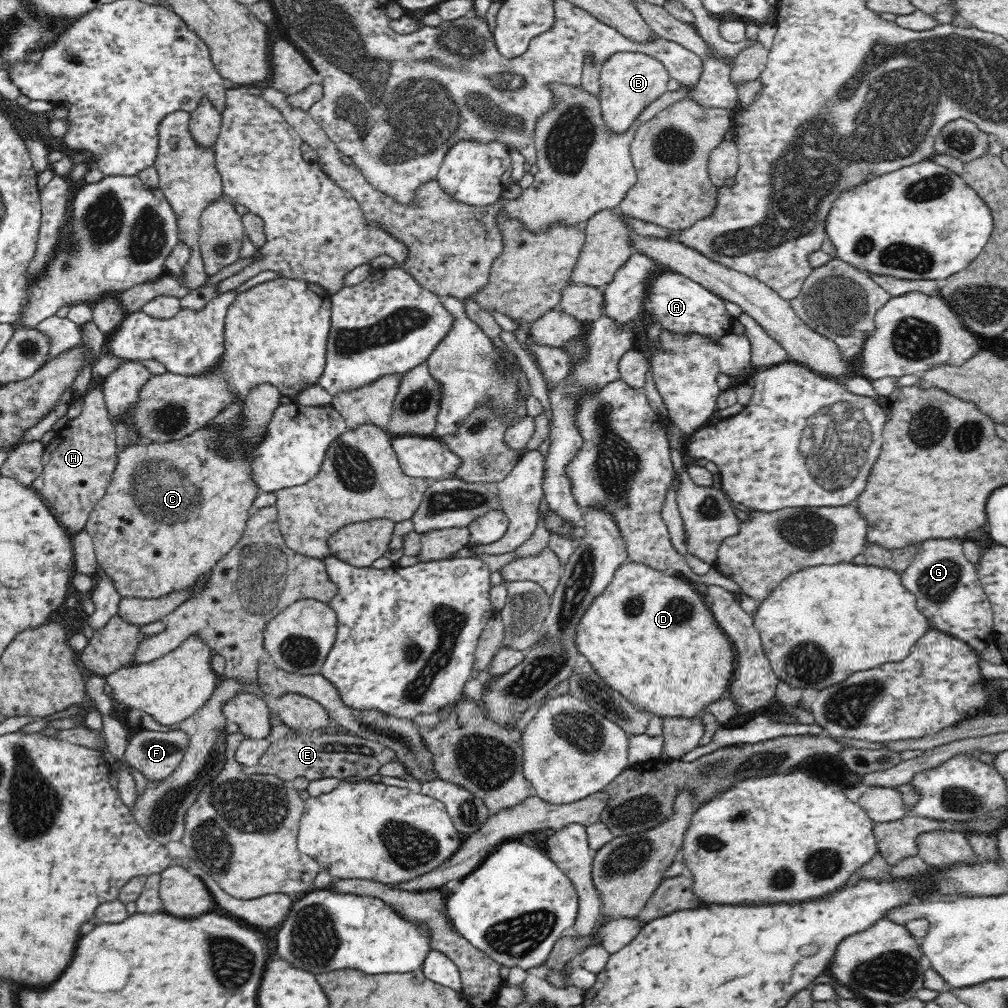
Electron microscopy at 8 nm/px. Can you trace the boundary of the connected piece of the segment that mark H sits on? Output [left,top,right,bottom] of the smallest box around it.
[30,382,119,533]

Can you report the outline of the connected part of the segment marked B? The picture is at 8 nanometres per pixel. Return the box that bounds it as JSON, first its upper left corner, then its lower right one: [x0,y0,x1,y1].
[599,52,670,136]

